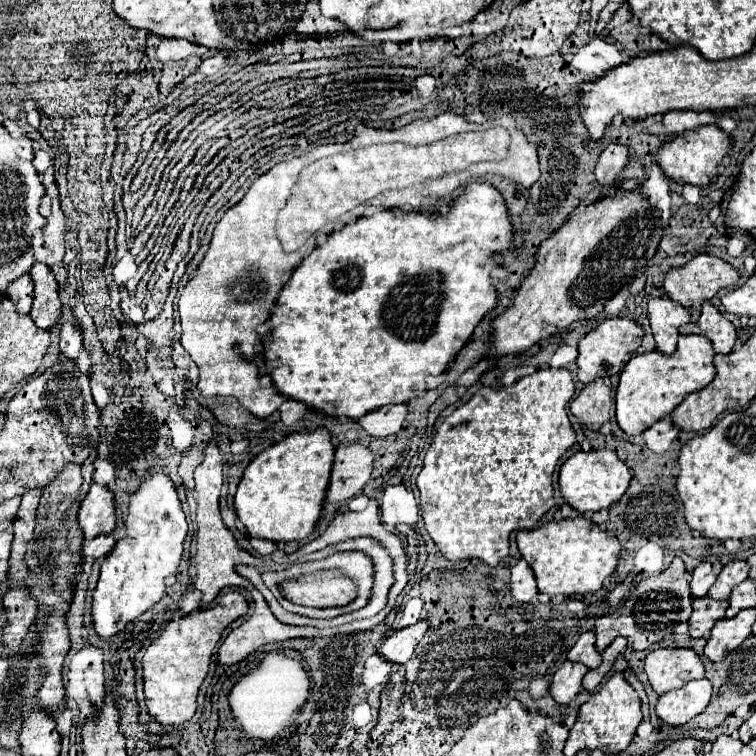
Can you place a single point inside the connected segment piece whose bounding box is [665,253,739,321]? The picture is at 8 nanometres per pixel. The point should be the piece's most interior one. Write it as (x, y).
(691, 284)

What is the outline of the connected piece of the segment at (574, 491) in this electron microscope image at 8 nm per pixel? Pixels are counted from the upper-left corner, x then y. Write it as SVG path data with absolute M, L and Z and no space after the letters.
M577 451L571 455L559 471L559 489L565 499L573 509L579 513L595 513L601 509L611 507L621 499L625 489L629 487L631 473L627 465L613 453L613 451Z

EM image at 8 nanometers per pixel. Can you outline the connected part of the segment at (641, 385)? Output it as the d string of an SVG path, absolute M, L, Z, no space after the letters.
M679 335L679 345L677 351L673 355L663 355L659 351L651 351L651 353L643 353L643 355L635 355L623 369L621 379L619 379L619 387L617 387L617 423L619 427L627 433L627 435L639 435L645 429L649 429L655 421L667 417L673 413L673 409L693 391L703 389L705 385L709 385L715 377L715 367L713 367L713 343L703 337L703 335Z

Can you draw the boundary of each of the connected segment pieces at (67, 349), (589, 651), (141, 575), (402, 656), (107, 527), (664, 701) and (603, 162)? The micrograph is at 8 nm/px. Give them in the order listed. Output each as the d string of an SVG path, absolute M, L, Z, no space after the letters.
M63 321L61 323L61 341L59 341L59 349L61 353L65 353L65 357L77 361L79 351L81 351L81 331L77 329L75 323L71 321Z
M585 631L577 643L571 647L571 651L567 653L569 661L579 661L583 665L587 665L589 669L599 667L601 663L601 653L595 649L595 633L593 631Z
M163 471L147 473L141 479L135 493L131 493L125 529L127 529L127 535L123 539L119 539L117 545L105 557L105 561L101 565L101 575L99 575L97 587L93 591L93 609L91 609L93 625L101 637L109 637L109 635L123 631L125 623L133 621L135 617L145 613L151 605L155 605L165 593L165 581L177 571L177 565L179 565L179 559L183 553L185 535L187 535L187 521L185 521L185 513L181 509L181 501L177 497L177 487Z
M419 621L411 627L393 631L377 649L377 653L387 659L389 663L407 663L409 657L415 651L415 645L421 641L423 633L427 631L429 623L427 621Z
M93 483L85 499L81 501L77 521L85 533L85 539L109 535L115 529L113 493L107 487Z
M693 679L679 689L667 691L657 701L657 715L669 725L683 725L705 711L713 693L709 679Z
M607 145L605 151L599 155L595 177L601 187L613 187L617 183L617 177L625 171L629 163L629 151L625 145Z

